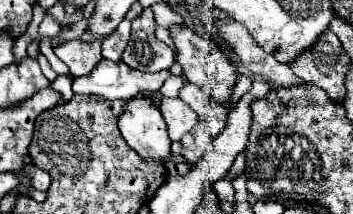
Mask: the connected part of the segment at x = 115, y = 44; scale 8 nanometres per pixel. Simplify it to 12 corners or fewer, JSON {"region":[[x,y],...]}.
{"region":[[122,20],[102,42],[102,56],[118,62],[130,40],[131,22]]}

